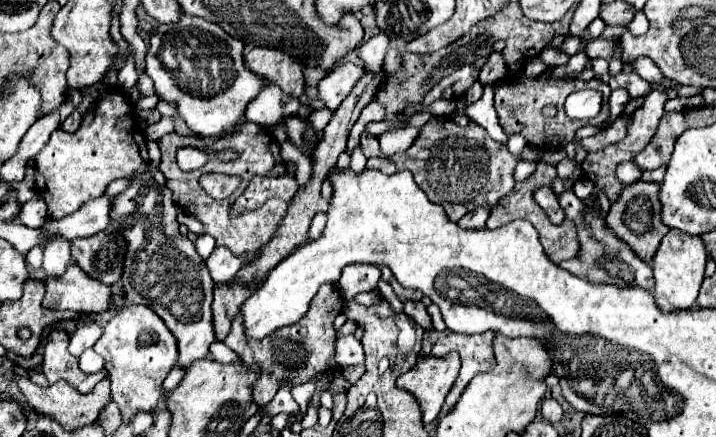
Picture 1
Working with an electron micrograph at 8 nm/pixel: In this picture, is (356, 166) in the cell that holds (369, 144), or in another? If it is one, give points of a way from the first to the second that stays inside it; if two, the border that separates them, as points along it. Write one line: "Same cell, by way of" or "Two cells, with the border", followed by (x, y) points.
Two cells, with the border (359, 146), (362, 150), (362, 153), (364, 154), (364, 157), (366, 157), (367, 160)

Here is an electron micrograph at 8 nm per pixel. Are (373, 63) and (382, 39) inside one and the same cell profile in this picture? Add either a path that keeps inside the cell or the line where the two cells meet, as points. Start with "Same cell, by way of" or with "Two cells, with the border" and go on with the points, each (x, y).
Same cell, by way of (378, 51)

